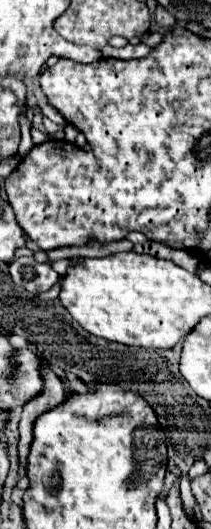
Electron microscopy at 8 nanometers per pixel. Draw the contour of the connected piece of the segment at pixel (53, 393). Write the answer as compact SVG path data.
M41 360L41 380L43 380L43 390L41 394L37 394L37 398L31 398L25 406L23 406L23 414L21 414L21 422L19 422L19 462L25 466L27 464L27 454L29 454L29 446L33 440L33 422L39 414L47 412L49 408L55 408L57 404L61 404L65 400L65 390L63 390L63 382L59 380L59 376L51 370L51 366Z

